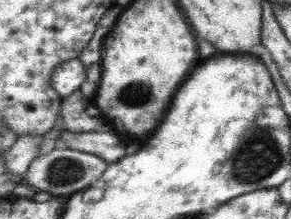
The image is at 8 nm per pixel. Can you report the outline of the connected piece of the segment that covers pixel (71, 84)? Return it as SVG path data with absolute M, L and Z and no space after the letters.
M77 57L64 60L49 75L51 89L61 98L68 97L84 84L85 70Z

